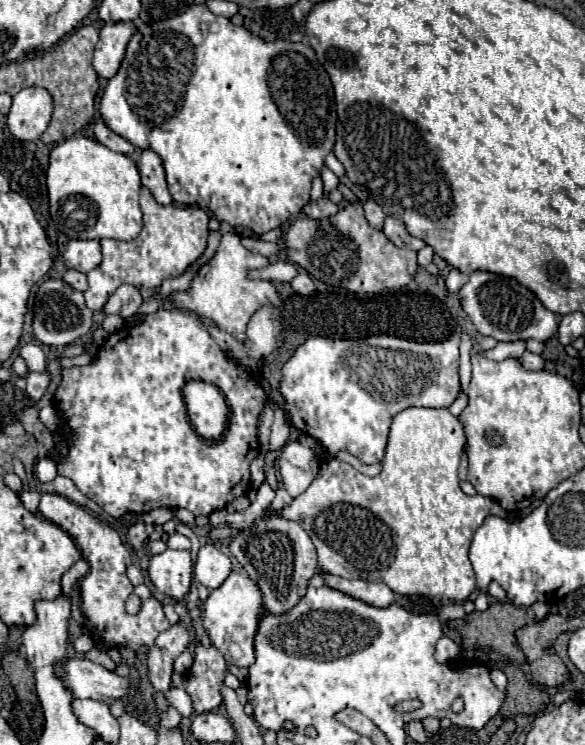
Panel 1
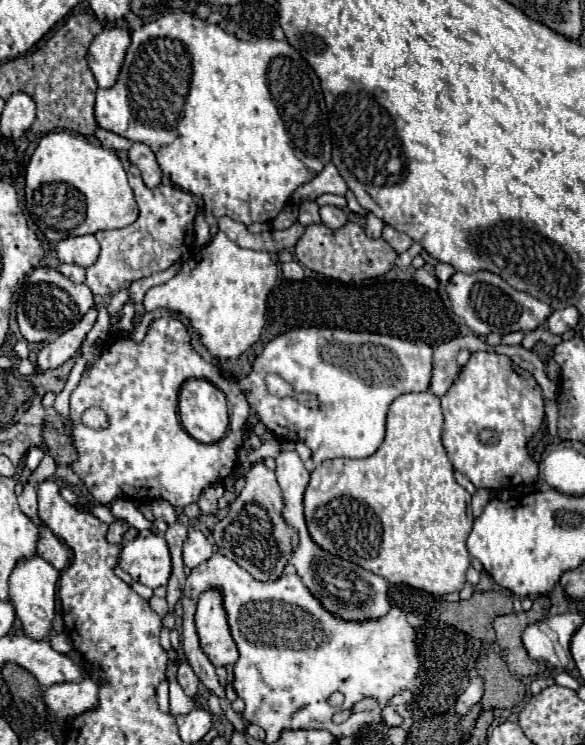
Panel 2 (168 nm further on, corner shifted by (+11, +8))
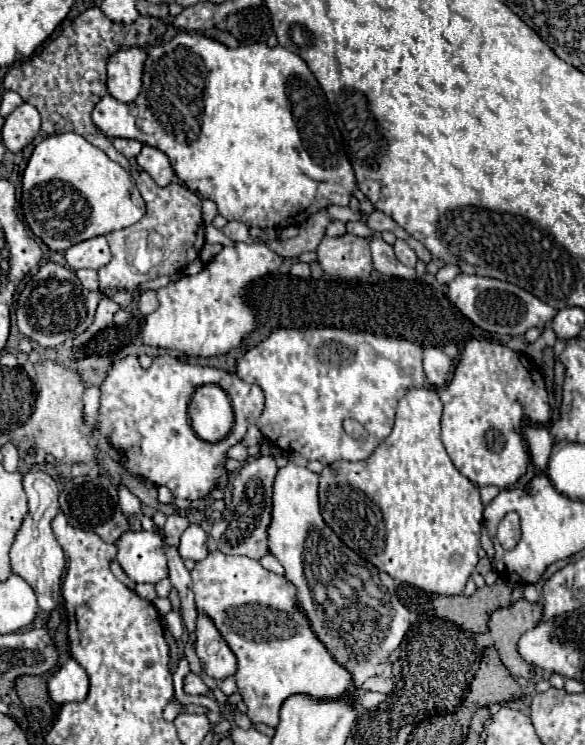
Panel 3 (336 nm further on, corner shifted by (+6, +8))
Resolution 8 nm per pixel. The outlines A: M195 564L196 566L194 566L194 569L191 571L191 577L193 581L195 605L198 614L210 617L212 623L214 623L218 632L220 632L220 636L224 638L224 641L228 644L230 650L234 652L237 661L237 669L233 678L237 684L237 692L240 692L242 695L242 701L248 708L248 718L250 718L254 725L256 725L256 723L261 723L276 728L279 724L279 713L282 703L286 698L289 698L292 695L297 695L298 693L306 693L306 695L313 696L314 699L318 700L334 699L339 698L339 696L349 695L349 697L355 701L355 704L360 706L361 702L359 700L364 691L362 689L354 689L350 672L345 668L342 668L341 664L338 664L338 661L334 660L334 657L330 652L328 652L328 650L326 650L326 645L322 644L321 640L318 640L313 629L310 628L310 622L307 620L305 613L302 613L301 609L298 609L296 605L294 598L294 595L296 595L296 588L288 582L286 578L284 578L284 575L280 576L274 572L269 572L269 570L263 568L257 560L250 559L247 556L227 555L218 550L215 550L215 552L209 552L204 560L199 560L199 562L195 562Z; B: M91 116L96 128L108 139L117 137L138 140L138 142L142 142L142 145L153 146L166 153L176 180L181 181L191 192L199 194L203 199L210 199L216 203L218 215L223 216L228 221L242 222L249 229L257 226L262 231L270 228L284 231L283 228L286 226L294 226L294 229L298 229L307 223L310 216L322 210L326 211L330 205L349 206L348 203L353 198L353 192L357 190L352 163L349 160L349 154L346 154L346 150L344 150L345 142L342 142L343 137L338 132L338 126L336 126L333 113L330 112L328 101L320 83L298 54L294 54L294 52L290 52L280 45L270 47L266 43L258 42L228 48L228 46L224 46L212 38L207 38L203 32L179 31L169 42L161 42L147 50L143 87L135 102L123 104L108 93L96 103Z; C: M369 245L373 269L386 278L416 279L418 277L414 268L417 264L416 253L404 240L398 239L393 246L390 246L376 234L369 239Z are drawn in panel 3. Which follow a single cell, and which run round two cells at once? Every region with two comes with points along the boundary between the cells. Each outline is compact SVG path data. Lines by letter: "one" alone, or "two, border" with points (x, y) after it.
A: one
B: one
C: two, border (393, 246), (395, 257), (405, 265), (413, 268)

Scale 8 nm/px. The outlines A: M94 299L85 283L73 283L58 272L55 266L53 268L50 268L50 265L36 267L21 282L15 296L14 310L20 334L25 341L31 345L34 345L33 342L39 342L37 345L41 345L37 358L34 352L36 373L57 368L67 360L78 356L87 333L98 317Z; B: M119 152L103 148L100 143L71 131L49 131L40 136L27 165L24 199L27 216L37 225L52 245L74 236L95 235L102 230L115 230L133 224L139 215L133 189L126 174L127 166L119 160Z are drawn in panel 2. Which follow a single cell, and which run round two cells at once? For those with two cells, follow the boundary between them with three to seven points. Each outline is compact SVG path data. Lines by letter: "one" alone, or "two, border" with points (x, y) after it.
A: two, border (94, 306), (67, 331), (61, 333), (52, 341), (40, 344)
B: one

